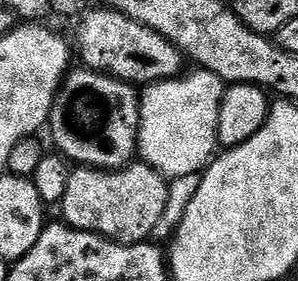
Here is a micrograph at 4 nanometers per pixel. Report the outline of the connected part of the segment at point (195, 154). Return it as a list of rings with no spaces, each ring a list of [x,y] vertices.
[[[195,69],[192,72],[192,75],[184,74],[163,83],[144,86],[139,101],[141,125],[138,158],[171,180],[168,184],[165,211],[162,219],[157,221],[153,236],[154,242],[159,245],[174,238],[176,228],[184,219],[185,209],[200,188],[200,172],[210,164],[219,147],[217,121],[225,84],[212,71]]]

